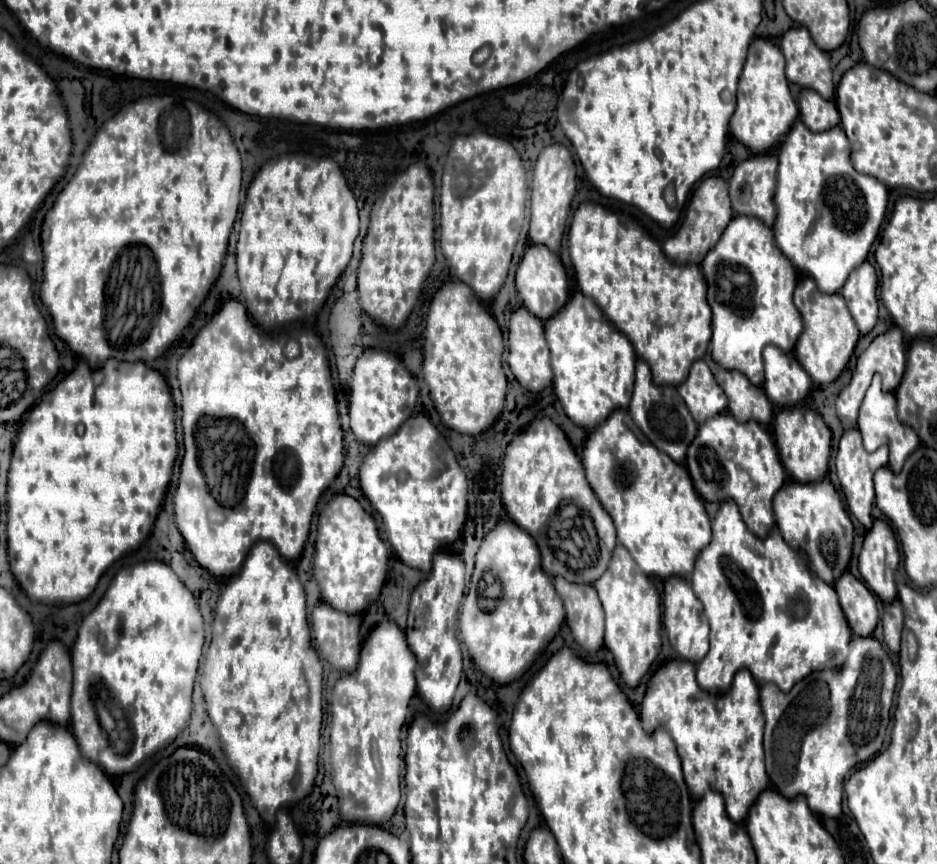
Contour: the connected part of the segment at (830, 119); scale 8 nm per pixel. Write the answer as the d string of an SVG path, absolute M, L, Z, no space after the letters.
M802 88L798 96L798 108L800 108L800 120L808 124L814 132L820 132L824 128L832 128L840 122L840 112L832 100L822 98L812 88Z

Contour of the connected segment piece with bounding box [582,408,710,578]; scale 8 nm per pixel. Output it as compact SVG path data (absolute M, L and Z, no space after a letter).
M614 410L584 442L586 478L610 512L618 542L628 548L648 576L688 576L694 560L710 542L710 518L684 464L664 456L652 442L642 442L628 410Z

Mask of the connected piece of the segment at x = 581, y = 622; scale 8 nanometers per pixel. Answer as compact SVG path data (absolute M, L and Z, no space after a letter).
M564 576L554 578L566 608L566 622L574 640L586 650L596 652L604 642L604 612L592 584L568 582Z

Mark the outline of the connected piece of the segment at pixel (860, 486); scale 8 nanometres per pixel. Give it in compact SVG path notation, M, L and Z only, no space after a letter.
M856 428L844 430L844 434L840 438L838 454L836 454L836 470L838 470L842 492L846 496L846 504L864 528L872 526L872 514L870 512L872 512L872 504L874 504L874 496L876 496L874 494L874 472L886 464L888 464L888 446L880 446L876 452L866 452L866 448L862 446L862 436L858 430Z

